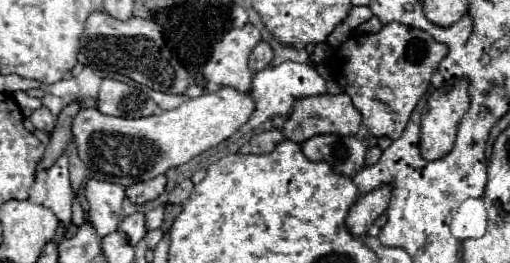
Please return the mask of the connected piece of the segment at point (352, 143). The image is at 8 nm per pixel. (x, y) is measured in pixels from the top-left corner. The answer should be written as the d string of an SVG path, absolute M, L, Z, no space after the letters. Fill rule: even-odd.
M320 134L300 144L304 156L312 162L326 162L336 174L354 176L364 168L366 148L356 136Z

